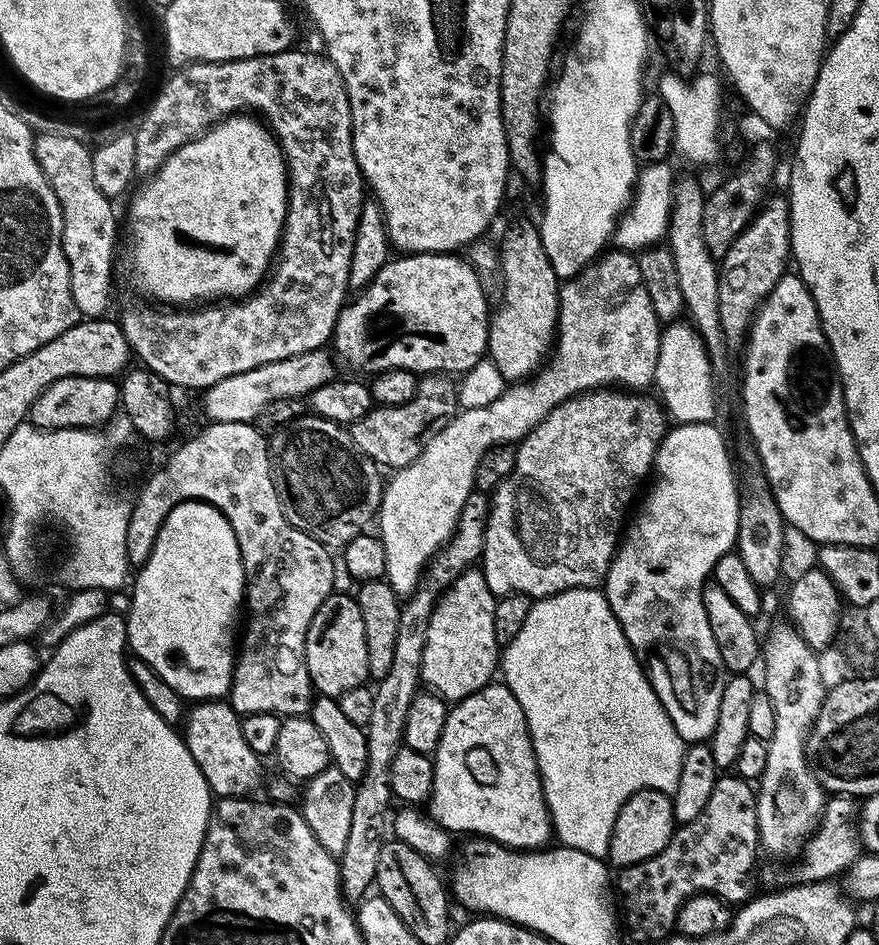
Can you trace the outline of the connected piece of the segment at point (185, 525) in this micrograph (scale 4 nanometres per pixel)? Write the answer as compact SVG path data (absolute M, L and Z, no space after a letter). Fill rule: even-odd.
M200 500L180 503L168 512L148 560L139 565L137 572L140 573L134 576L136 585L132 588L132 605L126 611L127 647L131 655L146 662L146 666L150 666L170 690L178 690L185 701L227 697L236 665L234 645L238 640L238 617L244 604L244 559L231 522L221 514L217 505Z

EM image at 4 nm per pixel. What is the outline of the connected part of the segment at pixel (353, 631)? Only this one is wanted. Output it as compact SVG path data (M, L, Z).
M340 590L333 591L331 596L318 606L314 618L310 618L310 630L306 630L306 670L312 679L313 689L321 696L339 698L346 690L362 686L369 679L366 662L366 630L362 630L362 610L358 610L355 595L348 596Z

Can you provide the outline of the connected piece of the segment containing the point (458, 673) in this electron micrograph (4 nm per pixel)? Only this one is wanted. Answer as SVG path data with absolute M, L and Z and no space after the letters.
M479 567L467 568L455 582L439 593L436 609L430 618L430 630L426 646L422 650L420 679L437 696L455 702L482 690L498 672L498 645L494 638L494 610L498 597L486 586L486 578Z

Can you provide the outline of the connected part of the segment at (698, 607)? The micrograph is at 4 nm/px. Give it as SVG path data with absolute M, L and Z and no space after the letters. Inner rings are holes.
M709 422L669 427L656 452L652 489L632 529L630 524L623 533L602 585L610 610L614 610L614 618L618 618L630 646L644 665L652 689L658 694L670 722L674 722L674 730L678 730L686 742L711 741L726 679L722 654L718 654L718 642L714 642L710 622L706 622L702 590L709 583L712 567L718 558L733 551L742 496L739 491L736 493L736 476L732 473L728 444L716 426Z

